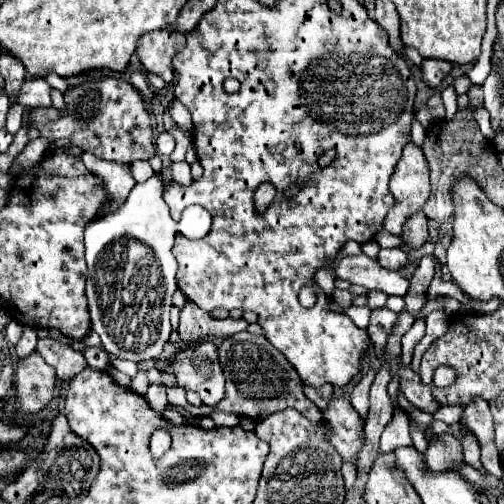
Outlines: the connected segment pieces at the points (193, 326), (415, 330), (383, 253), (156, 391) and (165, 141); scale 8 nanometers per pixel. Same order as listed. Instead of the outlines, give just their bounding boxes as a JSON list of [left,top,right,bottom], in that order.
[[179,302,247,342],[401,318,426,367],[377,248,407,270],[145,382,167,414],[155,132,175,155]]

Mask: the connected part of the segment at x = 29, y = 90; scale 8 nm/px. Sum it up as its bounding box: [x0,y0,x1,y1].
[17,78,51,108]

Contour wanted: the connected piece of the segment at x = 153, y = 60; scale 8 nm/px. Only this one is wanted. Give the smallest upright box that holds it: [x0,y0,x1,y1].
[137,30,185,84]

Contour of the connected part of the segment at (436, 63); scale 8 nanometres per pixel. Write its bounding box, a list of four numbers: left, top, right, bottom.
[421,60,453,88]

